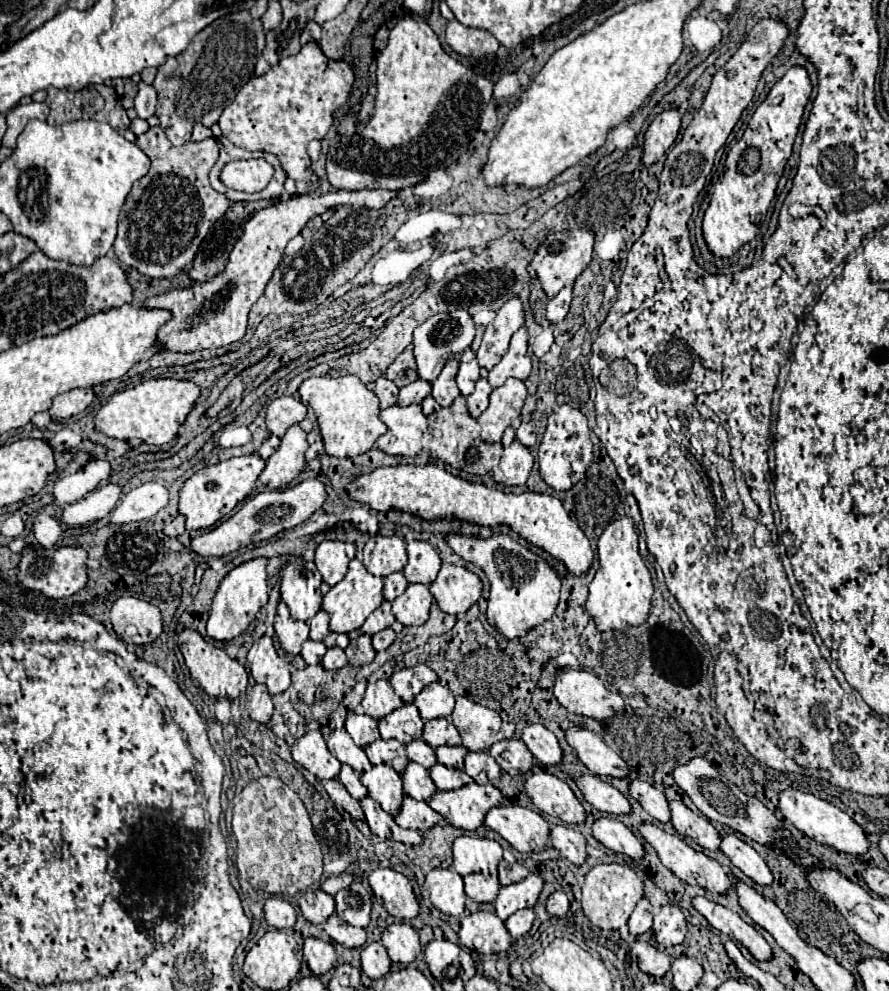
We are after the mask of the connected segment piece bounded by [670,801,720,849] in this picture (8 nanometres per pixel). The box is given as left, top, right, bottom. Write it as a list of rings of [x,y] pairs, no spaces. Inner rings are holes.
[[[670,801],[670,811],[672,811],[670,823],[682,837],[694,839],[700,847],[718,849],[720,833],[706,817],[702,819],[698,813],[688,809],[682,801]]]

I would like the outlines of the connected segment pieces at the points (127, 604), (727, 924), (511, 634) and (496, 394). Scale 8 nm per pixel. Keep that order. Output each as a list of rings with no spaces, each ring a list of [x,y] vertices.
[[[120,597],[114,601],[110,621],[120,639],[134,645],[152,643],[162,633],[160,609],[136,597]]]
[[[692,897],[692,905],[694,909],[706,917],[706,921],[718,929],[720,933],[730,935],[730,939],[742,943],[758,961],[762,959],[770,959],[772,951],[770,945],[766,943],[766,939],[746,921],[742,921],[742,917],[734,911],[730,911],[728,907],[710,901],[706,897]]]
[[[446,533],[446,543],[460,555],[464,561],[480,565],[486,577],[490,579],[490,597],[488,597],[488,621],[490,625],[508,639],[516,639],[528,633],[532,627],[544,623],[556,611],[560,599],[562,581],[558,573],[532,553],[528,547],[520,545],[520,541],[510,535],[492,535],[488,539],[480,539],[476,535],[462,533]]]
[[[510,377],[502,387],[494,389],[490,395],[488,409],[476,419],[482,427],[480,437],[488,443],[500,441],[504,429],[510,427],[512,419],[520,417],[526,395],[526,385],[514,377]]]

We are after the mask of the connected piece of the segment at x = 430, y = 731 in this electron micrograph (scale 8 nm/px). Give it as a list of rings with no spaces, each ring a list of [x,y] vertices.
[[[446,717],[440,719],[430,719],[424,723],[424,733],[422,739],[430,745],[430,747],[442,747],[442,745],[460,745],[462,739],[454,727],[454,723]]]

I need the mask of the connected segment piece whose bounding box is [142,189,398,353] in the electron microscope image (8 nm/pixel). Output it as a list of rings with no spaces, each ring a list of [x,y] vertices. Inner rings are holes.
[[[360,189],[360,191],[330,191],[326,195],[314,197],[310,193],[304,195],[288,195],[258,213],[254,213],[246,225],[242,237],[232,247],[226,269],[218,273],[214,279],[206,283],[194,283],[188,289],[170,289],[162,295],[148,297],[142,307],[144,309],[168,309],[172,313],[170,321],[166,321],[156,337],[158,351],[174,351],[174,353],[194,353],[202,349],[220,349],[236,343],[246,333],[248,311],[264,293],[268,279],[274,269],[280,265],[284,257],[284,249],[290,239],[300,235],[308,219],[314,215],[322,215],[324,211],[340,205],[350,207],[368,207],[380,209],[390,199],[394,199],[398,191],[390,189]]]

